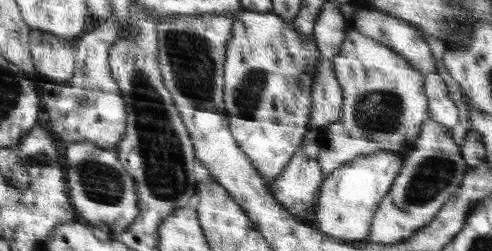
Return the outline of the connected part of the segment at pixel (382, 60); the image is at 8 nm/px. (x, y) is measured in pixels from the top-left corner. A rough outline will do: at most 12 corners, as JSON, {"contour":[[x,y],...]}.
{"contour":[[354,28],[330,60],[341,119],[321,134],[324,176],[412,147],[427,76]]}

